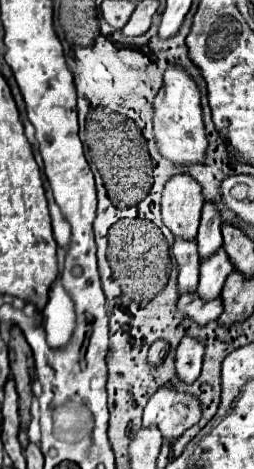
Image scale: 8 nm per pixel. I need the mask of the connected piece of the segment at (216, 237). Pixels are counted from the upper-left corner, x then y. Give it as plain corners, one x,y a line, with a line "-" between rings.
205,202
205,206
203,206
203,216
201,216
201,226
199,226
199,234
197,234
197,244
199,244
201,260
209,258
213,252
217,252
223,246
221,214
215,208
213,202

